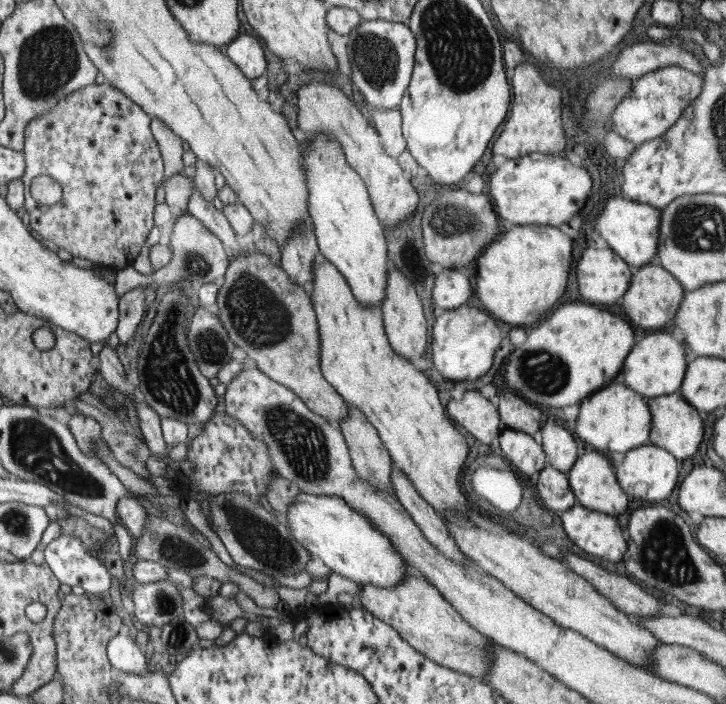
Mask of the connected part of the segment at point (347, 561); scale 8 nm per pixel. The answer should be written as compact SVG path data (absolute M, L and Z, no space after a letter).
M298 494L295 503L288 506L288 526L291 536L304 546L308 553L318 555L334 573L362 585L388 588L399 585L408 572L413 572L407 561L396 551L375 522L352 508L340 497L305 496Z

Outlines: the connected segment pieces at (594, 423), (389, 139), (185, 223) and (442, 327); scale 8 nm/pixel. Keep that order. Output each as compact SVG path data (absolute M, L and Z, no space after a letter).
M612 384L602 388L596 398L588 398L588 402L580 404L576 426L576 434L598 452L608 450L623 454L650 442L651 412L638 391L626 388L624 384Z
M399 108L373 110L374 127L379 130L383 139L384 150L398 159L407 148L407 142L402 134L402 117Z
M186 212L175 214L169 246L173 250L173 257L166 267L153 271L151 278L154 280L154 285L170 286L170 284L174 285L177 282L184 282L184 280L208 284L214 282L216 278L222 279L228 268L228 258L226 258L220 238L208 230L208 227L204 226L200 219Z
M470 306L446 310L432 325L431 347L434 368L446 380L476 380L492 368L494 354L496 348L500 348L500 342L502 330L496 324L496 320L492 320L488 314Z

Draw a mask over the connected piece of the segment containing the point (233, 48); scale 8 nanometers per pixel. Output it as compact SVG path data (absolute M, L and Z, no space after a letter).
M240 36L228 44L228 59L248 78L258 78L267 71L262 44L254 36Z

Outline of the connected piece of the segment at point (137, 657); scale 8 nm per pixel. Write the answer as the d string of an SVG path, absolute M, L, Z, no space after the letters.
M118 633L107 646L107 655L111 666L119 672L144 674L146 672L146 656L136 648L130 637Z

